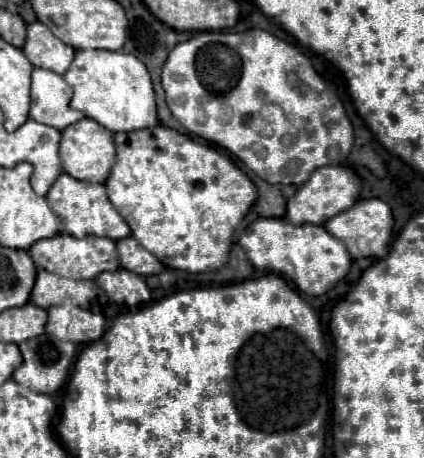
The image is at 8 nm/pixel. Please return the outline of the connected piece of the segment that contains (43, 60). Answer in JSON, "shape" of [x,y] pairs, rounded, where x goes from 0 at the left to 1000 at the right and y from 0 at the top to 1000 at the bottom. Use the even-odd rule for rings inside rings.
{"shape":[[[78,48],[64,57],[64,92],[54,114],[78,144],[92,144],[134,162],[153,162],[153,153],[163,148],[177,122],[177,109],[149,96],[97,48]]]}

